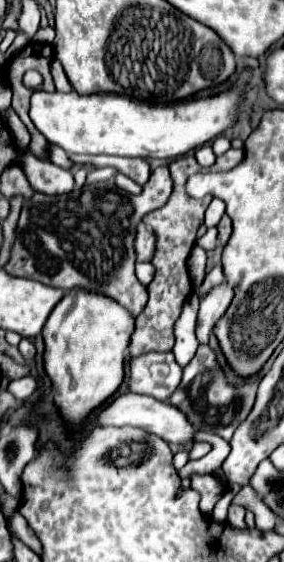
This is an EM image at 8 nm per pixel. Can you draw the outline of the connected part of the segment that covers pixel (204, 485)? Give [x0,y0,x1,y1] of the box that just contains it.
[192,475,224,515]

